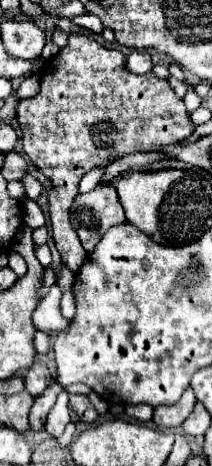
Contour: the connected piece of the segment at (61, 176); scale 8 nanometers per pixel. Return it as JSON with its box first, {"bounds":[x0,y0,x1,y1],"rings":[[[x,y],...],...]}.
{"bounds":[18,33,194,271],"rings":[[[72,33],[68,45],[40,71],[40,91],[30,99],[22,99],[18,103],[18,121],[22,129],[22,143],[24,153],[32,159],[32,163],[52,181],[54,189],[48,193],[50,197],[50,219],[52,219],[52,237],[62,261],[68,265],[70,271],[78,271],[84,263],[86,251],[80,245],[80,239],[70,225],[70,205],[78,195],[78,183],[84,173],[94,167],[104,167],[114,159],[136,153],[136,151],[156,151],[162,145],[178,143],[186,139],[194,125],[186,113],[184,101],[178,99],[168,85],[168,81],[158,79],[154,73],[134,75],[124,69],[124,55],[116,49],[106,49],[94,39]]]}

